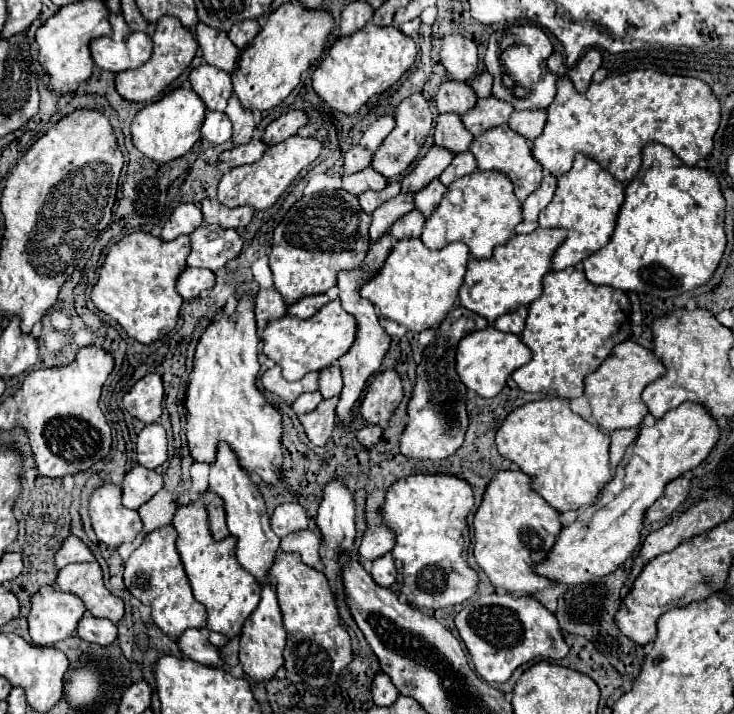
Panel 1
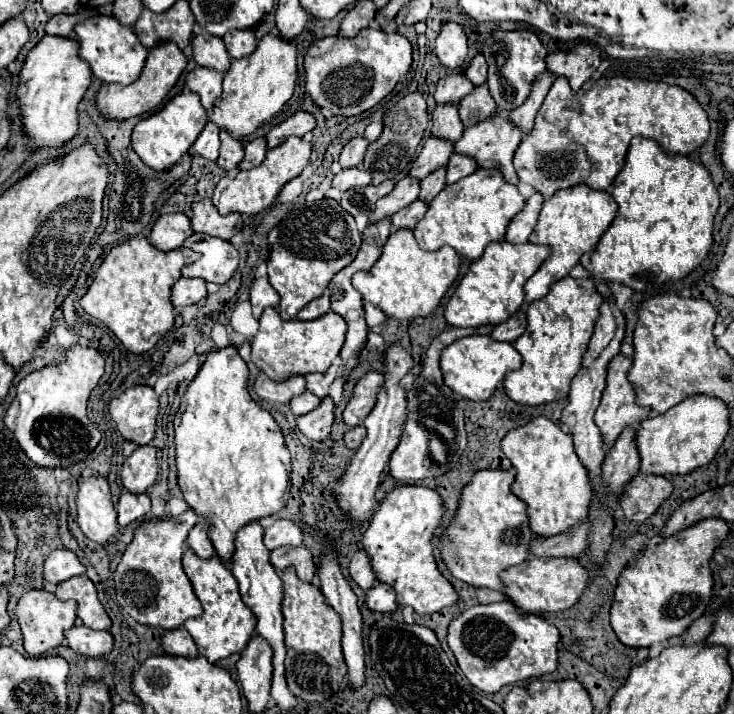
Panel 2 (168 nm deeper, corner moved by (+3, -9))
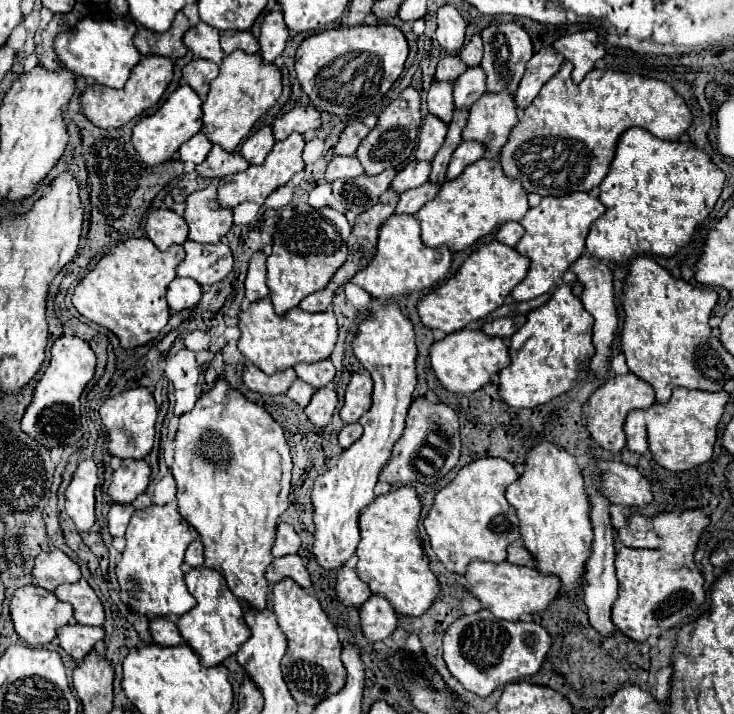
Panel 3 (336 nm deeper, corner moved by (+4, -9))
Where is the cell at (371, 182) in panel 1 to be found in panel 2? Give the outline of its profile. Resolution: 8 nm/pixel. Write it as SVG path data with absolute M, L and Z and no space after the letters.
M347 168L347 170L341 170L339 174L335 174L333 178L333 188L337 190L347 190L347 188L355 188L355 186L367 186L371 184L371 176L361 170L361 168Z

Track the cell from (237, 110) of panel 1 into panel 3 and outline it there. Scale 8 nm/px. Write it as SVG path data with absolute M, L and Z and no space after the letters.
M214 144L208 158L196 166L196 172L208 178L224 178L224 176L242 172L246 166L250 164L238 152L226 152L224 148Z

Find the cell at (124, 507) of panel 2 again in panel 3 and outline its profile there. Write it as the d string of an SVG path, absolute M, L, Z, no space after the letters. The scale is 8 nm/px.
M112 504L108 512L108 530L112 536L124 536L134 510L132 504Z

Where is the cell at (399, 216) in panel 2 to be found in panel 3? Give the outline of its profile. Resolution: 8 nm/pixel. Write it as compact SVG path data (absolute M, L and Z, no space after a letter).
M426 182L420 188L402 192L400 200L398 200L398 206L396 206L396 212L398 214L416 214L426 202L430 202L430 198L434 198L438 194L438 190L440 190L440 186L436 186L432 182Z

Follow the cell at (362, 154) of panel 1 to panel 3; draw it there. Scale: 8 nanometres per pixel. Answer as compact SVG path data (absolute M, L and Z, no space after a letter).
M362 122L350 124L350 126L342 132L340 142L336 144L334 152L336 152L338 156L354 156L356 150L358 150L358 146L360 146L360 142L368 136L368 132L370 132L370 130L368 130Z

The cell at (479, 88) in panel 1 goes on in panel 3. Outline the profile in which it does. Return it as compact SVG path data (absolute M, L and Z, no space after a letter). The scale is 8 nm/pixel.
M474 36L462 50L460 54L462 56L462 62L470 68L476 68L480 66L480 60L482 60L482 38L480 36Z

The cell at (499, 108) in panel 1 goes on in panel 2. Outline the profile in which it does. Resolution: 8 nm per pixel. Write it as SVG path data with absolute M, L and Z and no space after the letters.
M487 84L475 86L473 92L463 96L463 100L459 102L459 116L461 116L461 122L467 128L477 124L477 120L493 116L495 112L497 112L497 104L495 104L495 100L489 94Z

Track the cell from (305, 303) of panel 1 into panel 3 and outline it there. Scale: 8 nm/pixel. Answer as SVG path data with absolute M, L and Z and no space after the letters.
M324 288L324 290L318 290L310 296L306 296L300 302L300 308L306 310L306 312L326 312L330 302L332 302L332 292L328 288Z

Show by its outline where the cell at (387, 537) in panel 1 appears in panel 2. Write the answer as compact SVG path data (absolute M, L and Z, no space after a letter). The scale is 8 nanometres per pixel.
M357 550L355 556L351 558L349 574L351 574L351 578L357 582L357 586L359 586L361 590L369 590L369 588L377 586L375 574L371 572L371 566L369 566L369 560L367 560L367 554L365 554L363 550Z

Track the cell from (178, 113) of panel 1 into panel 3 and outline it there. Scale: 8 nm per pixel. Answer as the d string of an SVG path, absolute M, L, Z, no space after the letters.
M180 86L174 90L168 100L152 114L142 118L134 130L132 130L132 144L138 152L138 156L148 164L148 166L158 166L162 162L168 162L180 148L182 142L190 140L194 134L200 132L202 128L202 100L190 86Z

